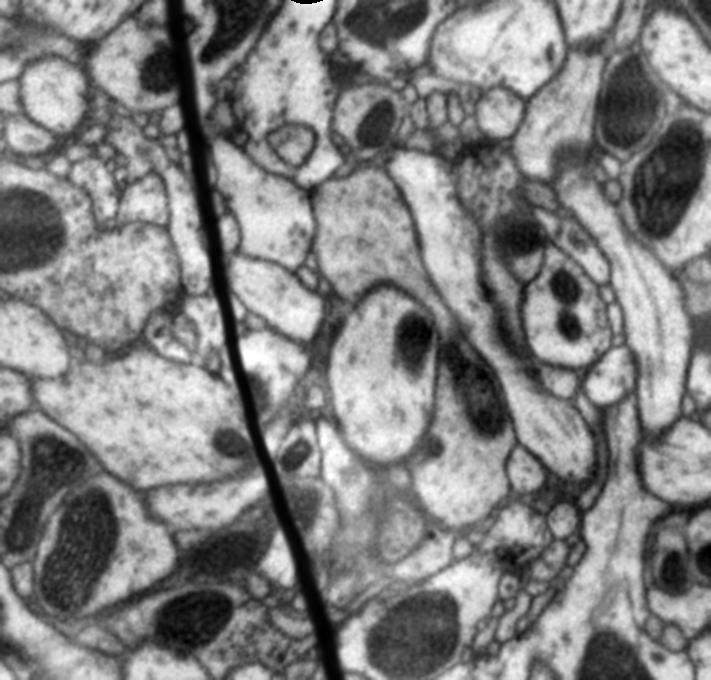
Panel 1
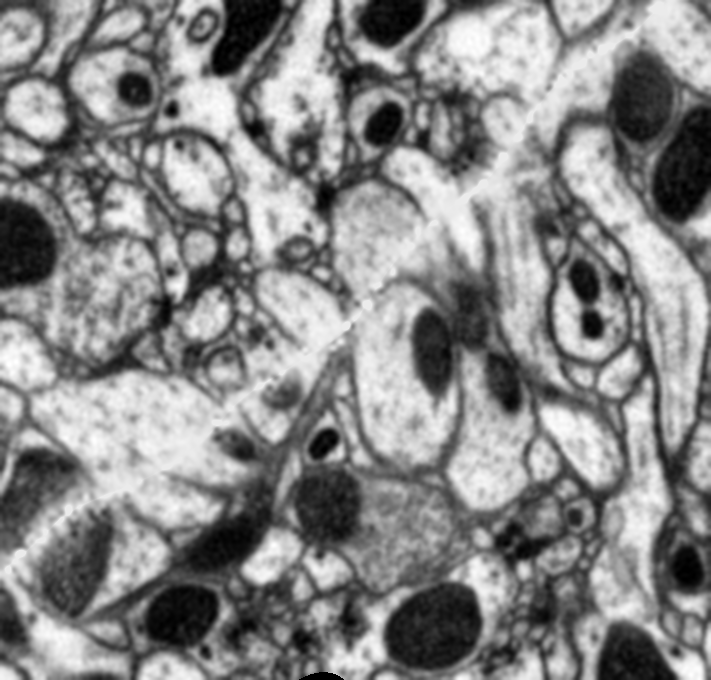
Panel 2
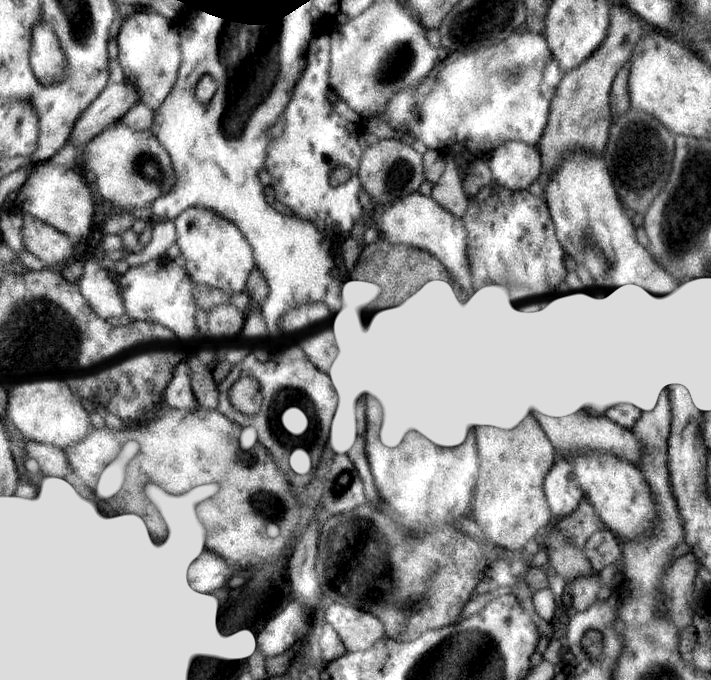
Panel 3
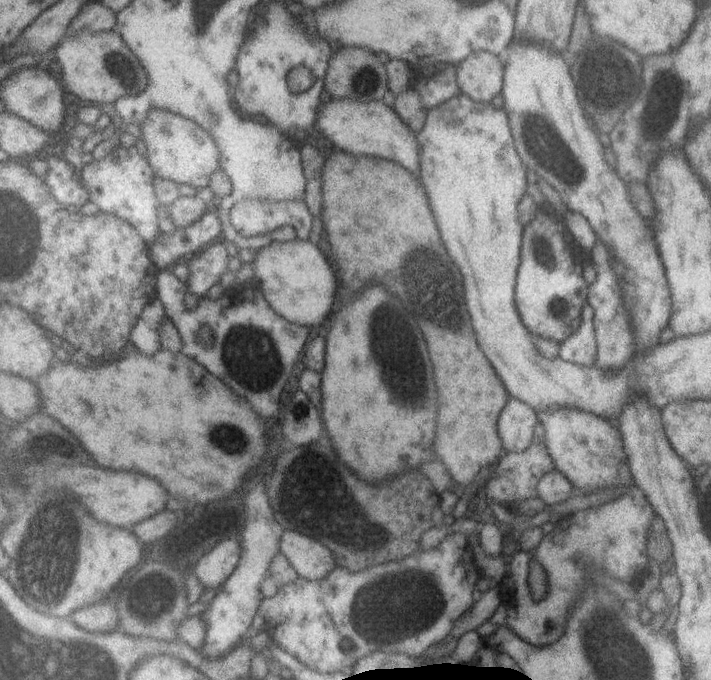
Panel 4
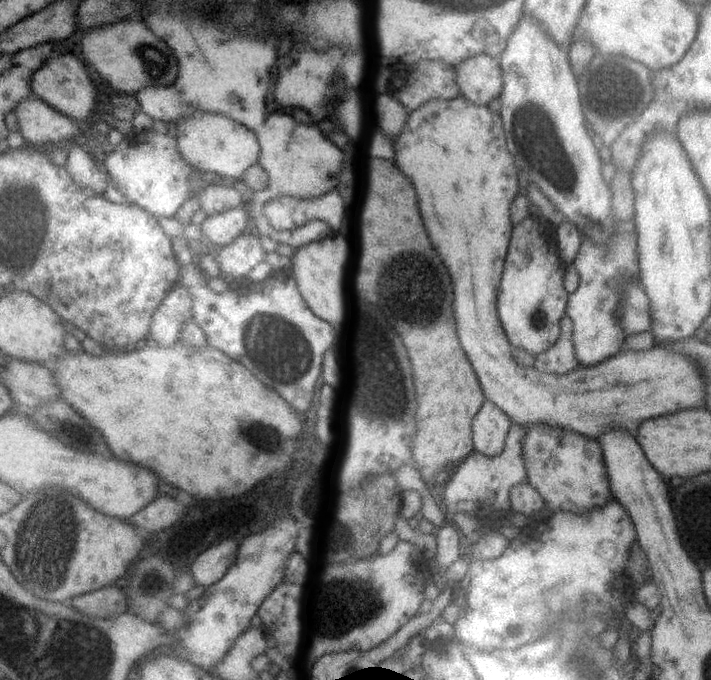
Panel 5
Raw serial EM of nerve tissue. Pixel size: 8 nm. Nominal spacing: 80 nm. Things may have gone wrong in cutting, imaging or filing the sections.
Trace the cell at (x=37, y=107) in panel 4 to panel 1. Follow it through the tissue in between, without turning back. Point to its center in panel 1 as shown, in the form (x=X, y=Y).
(x=55, y=92)

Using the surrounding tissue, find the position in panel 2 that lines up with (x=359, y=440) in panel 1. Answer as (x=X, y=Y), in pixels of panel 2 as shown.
(x=380, y=430)

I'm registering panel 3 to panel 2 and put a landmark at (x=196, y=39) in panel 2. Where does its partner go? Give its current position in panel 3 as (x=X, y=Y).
(x=199, y=107)

